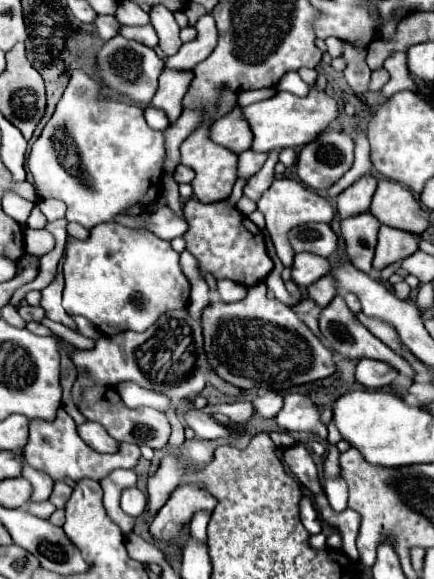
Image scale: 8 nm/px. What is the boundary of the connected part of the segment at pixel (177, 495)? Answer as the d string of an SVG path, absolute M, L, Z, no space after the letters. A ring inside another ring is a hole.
M188 483L182 487L176 487L172 491L166 505L158 511L154 517L154 523L150 527L152 535L160 541L178 541L182 527L194 517L194 513L202 509L214 509L216 497L210 495L202 485Z

